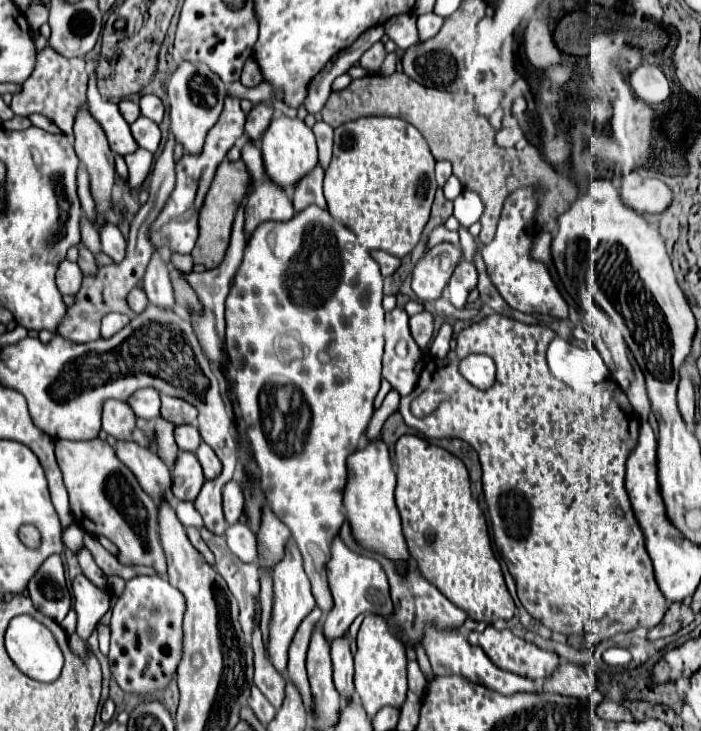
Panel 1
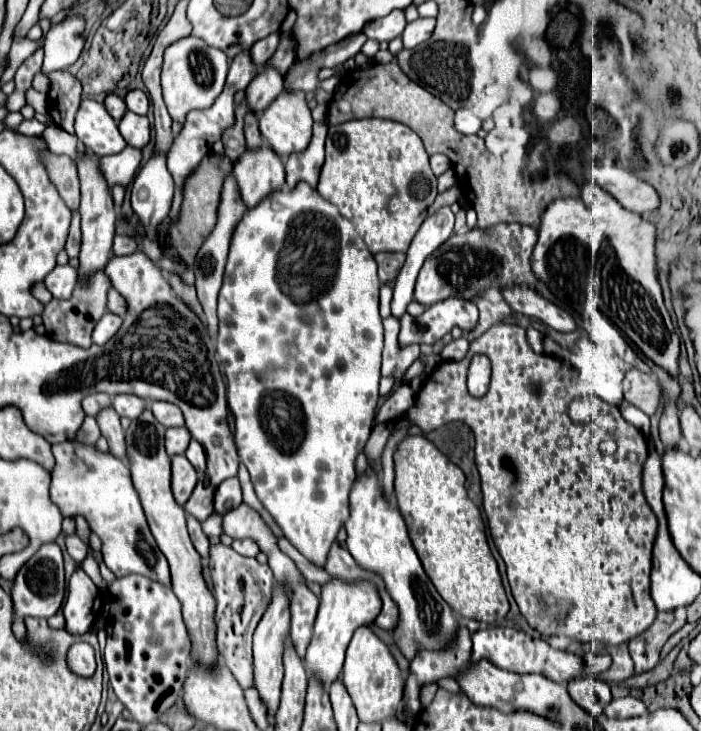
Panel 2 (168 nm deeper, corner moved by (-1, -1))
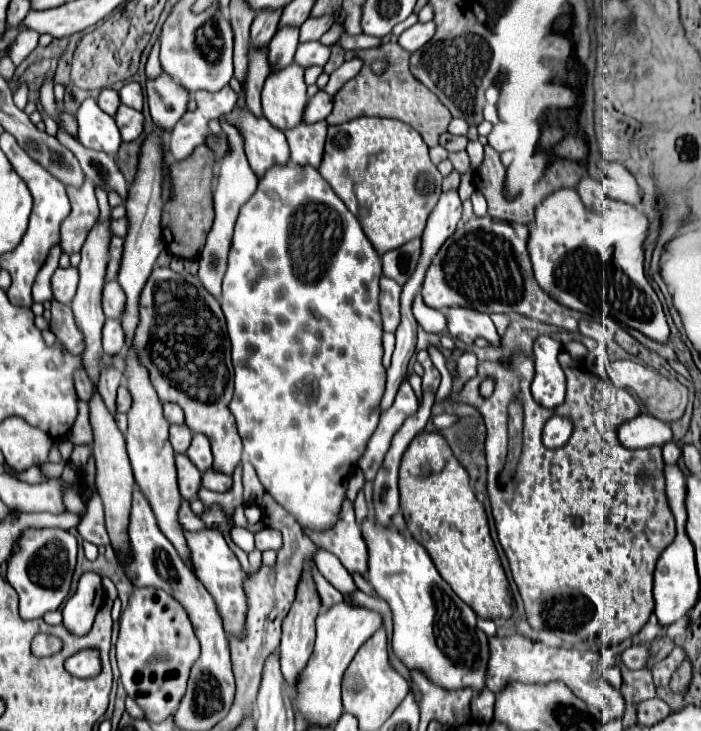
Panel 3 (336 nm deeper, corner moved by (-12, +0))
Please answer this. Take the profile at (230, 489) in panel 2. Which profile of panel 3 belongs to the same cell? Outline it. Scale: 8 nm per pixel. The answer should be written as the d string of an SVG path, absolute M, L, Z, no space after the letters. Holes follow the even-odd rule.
M210 470L204 474L204 488L214 492L228 492L232 488L232 478L226 474L216 474L216 470Z

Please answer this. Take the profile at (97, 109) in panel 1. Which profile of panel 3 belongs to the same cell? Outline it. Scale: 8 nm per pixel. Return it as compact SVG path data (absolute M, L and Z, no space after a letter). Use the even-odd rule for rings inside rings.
M86 98L78 108L78 138L86 148L114 156L122 144L114 116L106 114L94 98Z

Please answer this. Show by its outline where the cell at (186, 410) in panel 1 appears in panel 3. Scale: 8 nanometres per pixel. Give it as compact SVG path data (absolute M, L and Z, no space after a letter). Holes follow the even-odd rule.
M172 402L164 404L164 416L170 424L184 424L184 412L178 404L172 404Z

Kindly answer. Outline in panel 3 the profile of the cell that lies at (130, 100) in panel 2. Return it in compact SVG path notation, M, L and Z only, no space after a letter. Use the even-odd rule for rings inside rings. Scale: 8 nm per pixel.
M128 82L120 90L120 100L122 100L122 104L126 104L126 106L142 112L142 108L144 108L144 92L142 92L142 86L138 82Z

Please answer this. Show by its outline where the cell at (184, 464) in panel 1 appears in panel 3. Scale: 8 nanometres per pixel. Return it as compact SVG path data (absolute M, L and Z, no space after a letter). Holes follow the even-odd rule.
M176 454L176 468L178 468L180 494L184 500L192 500L202 488L202 474L200 470L196 470L196 466L186 454Z

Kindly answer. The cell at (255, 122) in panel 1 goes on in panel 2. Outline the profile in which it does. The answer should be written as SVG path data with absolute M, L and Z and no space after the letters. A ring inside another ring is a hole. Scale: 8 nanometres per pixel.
M269 63L261 67L261 71L253 77L253 81L247 87L247 101L249 109L253 109L257 115L263 113L263 109L283 91L283 75Z

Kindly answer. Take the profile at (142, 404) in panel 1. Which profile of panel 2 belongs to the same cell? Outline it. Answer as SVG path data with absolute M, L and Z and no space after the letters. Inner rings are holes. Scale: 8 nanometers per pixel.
M115 395L113 397L113 409L121 415L121 417L129 417L129 419L137 419L143 409L147 407L147 403L135 395Z

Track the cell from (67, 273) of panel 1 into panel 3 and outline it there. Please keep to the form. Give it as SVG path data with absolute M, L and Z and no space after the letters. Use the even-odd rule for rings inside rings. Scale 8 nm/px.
M58 268L52 276L52 292L54 300L70 304L72 298L76 296L76 286L78 286L78 268Z

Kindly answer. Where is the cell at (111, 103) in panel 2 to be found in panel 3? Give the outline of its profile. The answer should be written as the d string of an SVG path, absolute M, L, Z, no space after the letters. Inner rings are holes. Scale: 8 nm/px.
M106 88L106 90L102 90L100 92L100 96L98 96L98 104L100 104L100 108L104 110L104 112L108 112L108 114L116 114L118 112L118 106L122 104L120 102L120 94L116 92L116 90L112 90L112 88Z

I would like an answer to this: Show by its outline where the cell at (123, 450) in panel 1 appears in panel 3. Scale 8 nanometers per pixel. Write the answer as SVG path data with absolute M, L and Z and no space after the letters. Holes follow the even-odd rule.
M118 368L104 370L100 380L98 380L98 392L100 392L106 408L114 416L116 416L116 390L118 390L120 382L122 382L122 372Z

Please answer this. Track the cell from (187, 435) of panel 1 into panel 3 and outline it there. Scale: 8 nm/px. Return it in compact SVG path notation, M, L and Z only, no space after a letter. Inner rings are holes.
M170 426L170 442L174 446L174 452L186 454L192 438L194 438L194 432L188 426Z

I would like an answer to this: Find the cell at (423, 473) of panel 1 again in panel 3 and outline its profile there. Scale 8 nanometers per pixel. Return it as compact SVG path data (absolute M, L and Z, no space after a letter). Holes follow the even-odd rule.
M420 432L400 466L400 508L410 534L428 550L440 576L480 618L510 618L512 592L490 536L488 516L476 500L468 472L438 432Z

